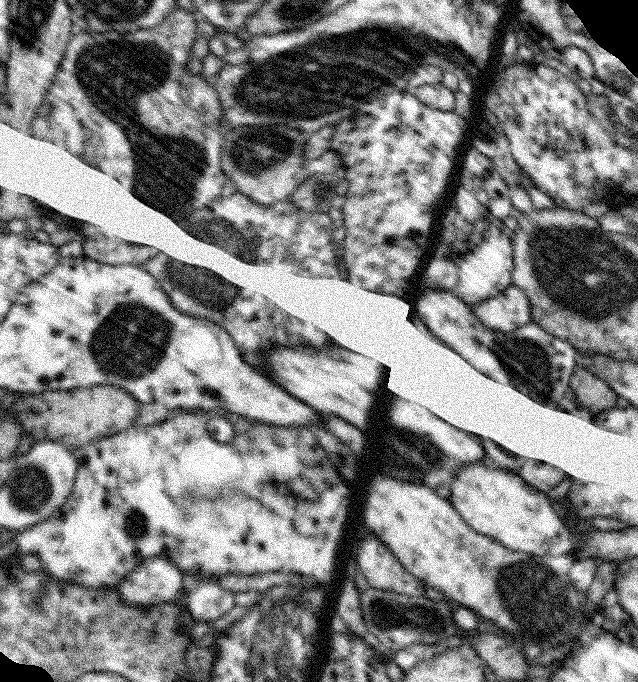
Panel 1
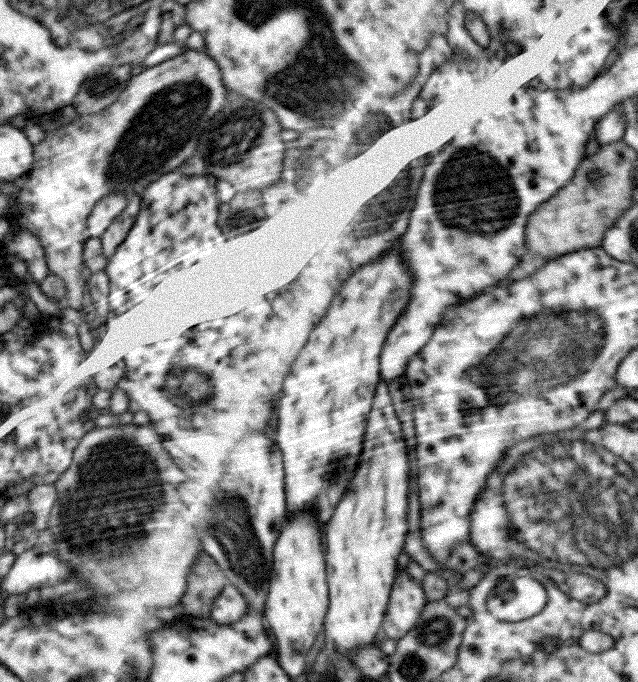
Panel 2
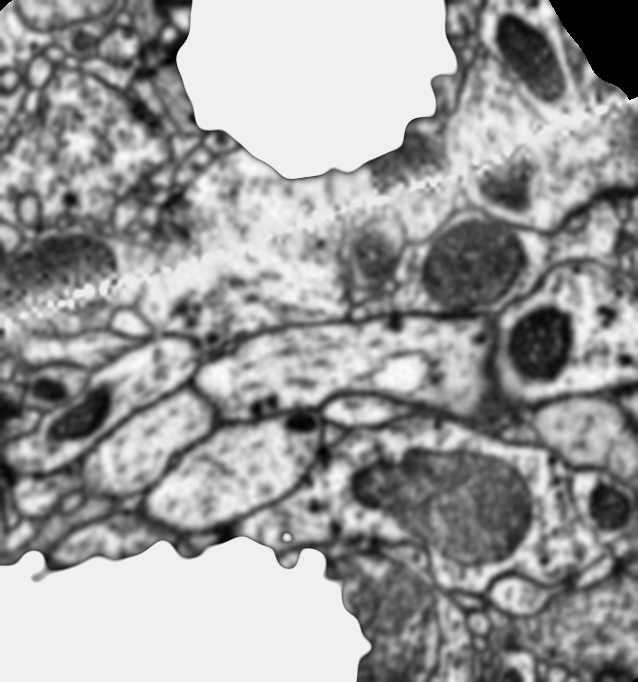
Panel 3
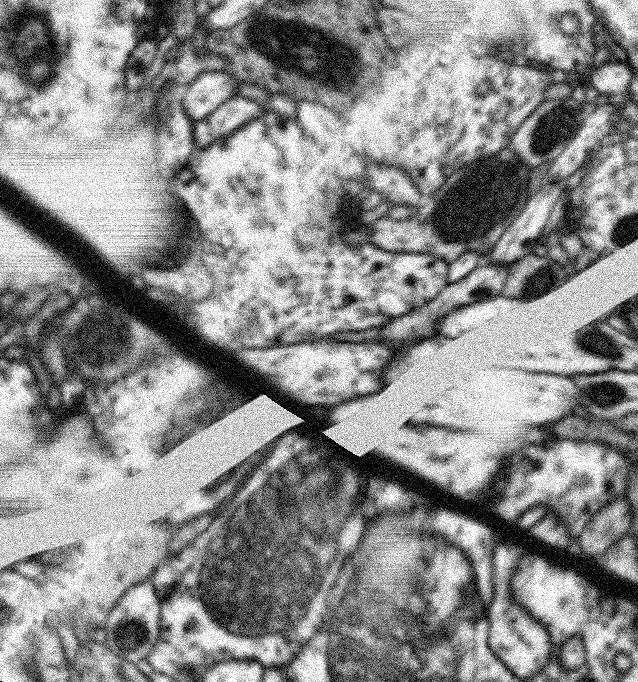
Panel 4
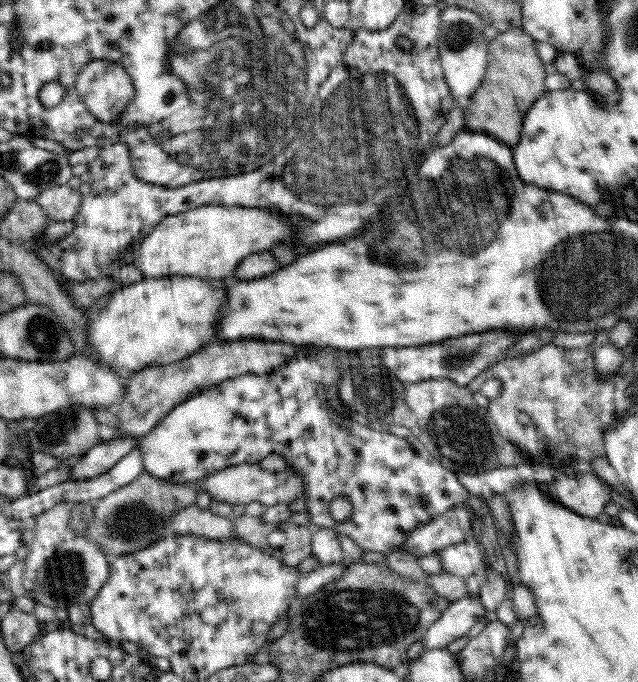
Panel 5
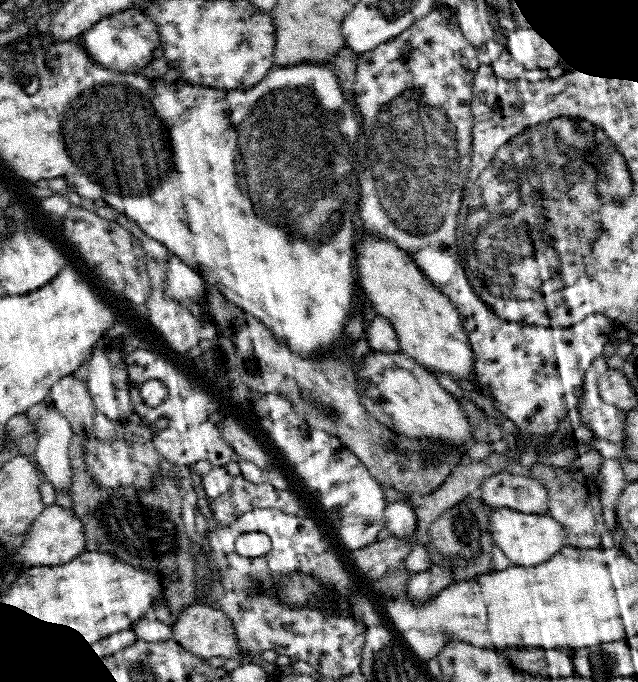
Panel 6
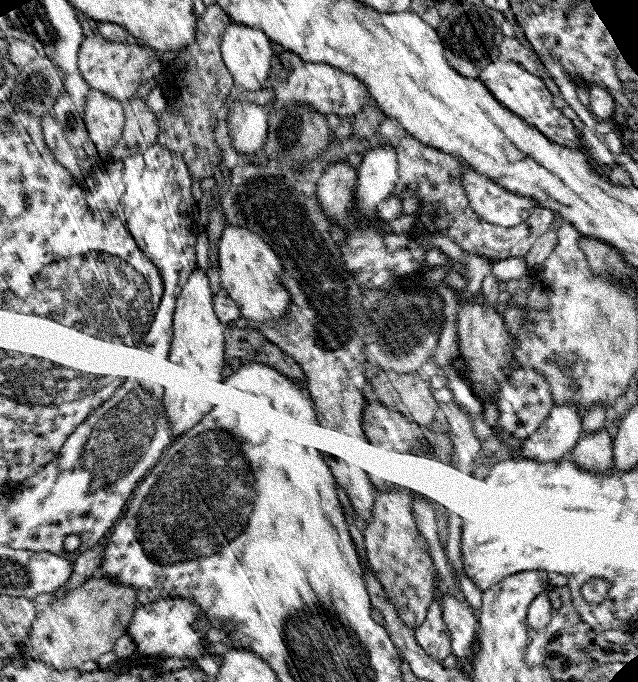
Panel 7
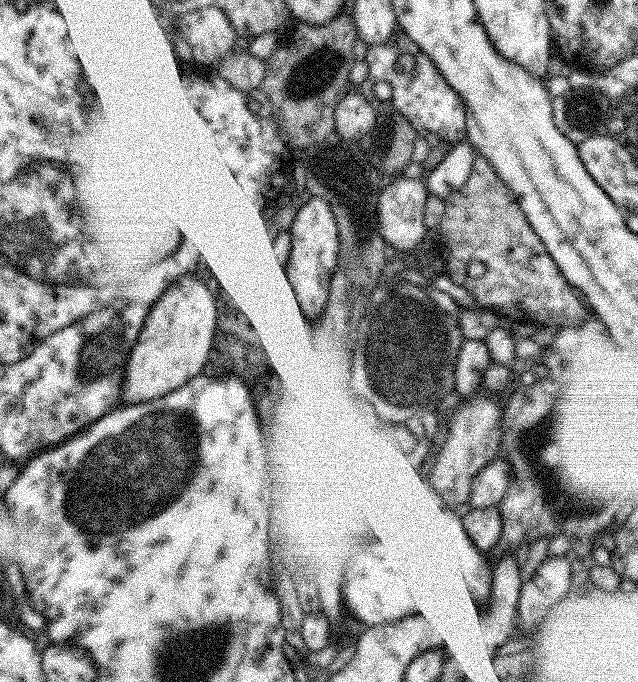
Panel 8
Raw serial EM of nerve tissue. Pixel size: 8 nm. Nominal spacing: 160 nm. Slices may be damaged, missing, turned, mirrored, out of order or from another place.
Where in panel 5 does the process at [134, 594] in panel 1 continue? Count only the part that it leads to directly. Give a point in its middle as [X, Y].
[382, 2]

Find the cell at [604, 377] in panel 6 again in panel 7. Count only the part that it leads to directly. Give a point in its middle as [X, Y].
[103, 119]

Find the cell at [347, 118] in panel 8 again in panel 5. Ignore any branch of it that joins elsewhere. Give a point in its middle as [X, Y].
[26, 330]

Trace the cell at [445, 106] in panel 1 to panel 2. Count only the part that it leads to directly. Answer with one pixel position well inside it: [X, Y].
[119, 230]

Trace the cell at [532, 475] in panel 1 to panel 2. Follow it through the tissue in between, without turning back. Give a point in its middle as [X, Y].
[231, 605]

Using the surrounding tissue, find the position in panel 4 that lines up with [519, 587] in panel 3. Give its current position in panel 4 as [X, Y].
[235, 661]

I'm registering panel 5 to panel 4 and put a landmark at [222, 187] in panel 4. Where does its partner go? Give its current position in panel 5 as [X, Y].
[409, 483]

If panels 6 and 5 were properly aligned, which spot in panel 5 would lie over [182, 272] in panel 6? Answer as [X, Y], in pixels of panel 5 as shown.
[464, 347]

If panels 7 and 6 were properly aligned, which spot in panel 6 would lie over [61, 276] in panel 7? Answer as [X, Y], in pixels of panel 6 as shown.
[589, 233]

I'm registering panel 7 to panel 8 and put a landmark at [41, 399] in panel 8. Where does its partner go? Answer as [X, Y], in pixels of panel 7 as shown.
[72, 496]

